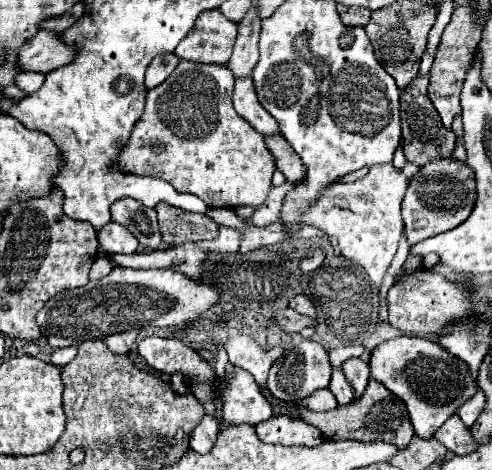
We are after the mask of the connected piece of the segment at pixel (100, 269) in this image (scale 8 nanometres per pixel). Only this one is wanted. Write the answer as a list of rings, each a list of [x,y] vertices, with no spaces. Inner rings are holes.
[[[96,258],[94,260],[94,264],[92,264],[92,268],[90,268],[90,280],[100,280],[100,278],[104,278],[110,270],[114,268],[114,264],[108,260],[108,258]]]

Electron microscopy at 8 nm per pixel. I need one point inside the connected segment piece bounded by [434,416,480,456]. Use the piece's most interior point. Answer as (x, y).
(453, 434)

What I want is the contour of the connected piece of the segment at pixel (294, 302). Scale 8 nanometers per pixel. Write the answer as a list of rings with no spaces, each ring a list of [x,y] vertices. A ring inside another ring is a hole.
[[[296,296],[296,298],[292,298],[292,300],[290,300],[290,308],[296,310],[296,312],[300,312],[302,316],[316,318],[316,310],[314,310],[312,302],[310,302],[308,298],[304,298],[304,296]]]

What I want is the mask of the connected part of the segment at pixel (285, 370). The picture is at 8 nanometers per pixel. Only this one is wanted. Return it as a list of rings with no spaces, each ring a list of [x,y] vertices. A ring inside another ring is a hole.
[[[302,340],[292,350],[286,350],[272,364],[270,376],[268,376],[268,390],[284,402],[300,402],[302,398],[310,396],[314,390],[328,388],[330,374],[332,374],[332,368],[330,368],[330,362],[328,362],[326,348],[318,342],[314,342],[314,340]]]

